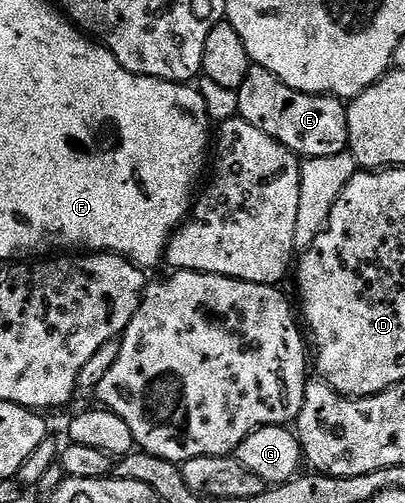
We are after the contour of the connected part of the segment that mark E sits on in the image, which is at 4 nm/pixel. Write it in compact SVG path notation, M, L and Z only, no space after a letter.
M251 67L248 78L236 89L238 116L256 130L264 130L268 138L276 138L299 158L328 158L349 149L346 104L336 96L313 96L292 90L268 70Z

